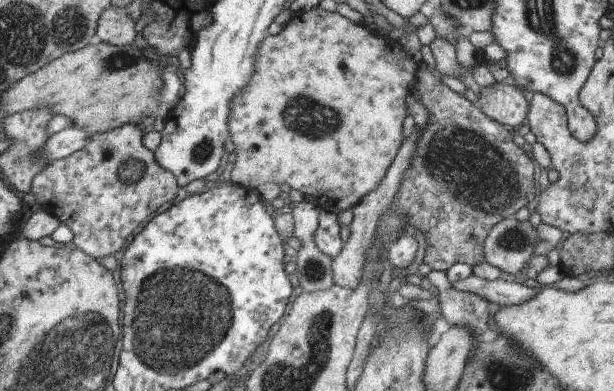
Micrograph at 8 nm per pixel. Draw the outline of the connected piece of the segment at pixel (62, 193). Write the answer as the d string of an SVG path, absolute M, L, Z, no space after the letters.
M128 123L97 132L88 137L82 149L51 162L32 177L30 195L46 213L70 229L72 244L94 259L122 249L176 195L174 175L156 165L153 152L142 145L140 128Z

